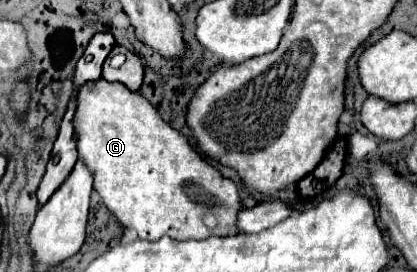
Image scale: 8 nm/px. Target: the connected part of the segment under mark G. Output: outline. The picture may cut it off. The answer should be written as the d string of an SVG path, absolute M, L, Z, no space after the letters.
M100 79L96 85L84 85L80 89L74 121L78 155L94 173L94 189L120 225L134 229L140 239L158 241L162 235L168 235L176 241L184 241L240 233L236 229L236 213L242 209L242 189L232 179L222 177L216 167L206 163L188 143L186 135L162 121L156 107L146 97L126 89L122 83Z

